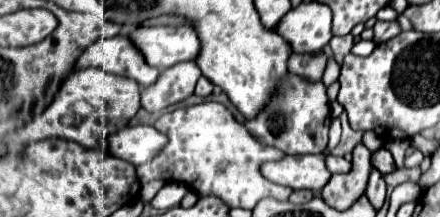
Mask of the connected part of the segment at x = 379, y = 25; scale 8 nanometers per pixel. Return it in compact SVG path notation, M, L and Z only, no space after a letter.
M377 21L375 27L373 27L373 31L375 31L373 41L375 43L385 43L385 41L393 39L401 29L399 29L397 21Z

